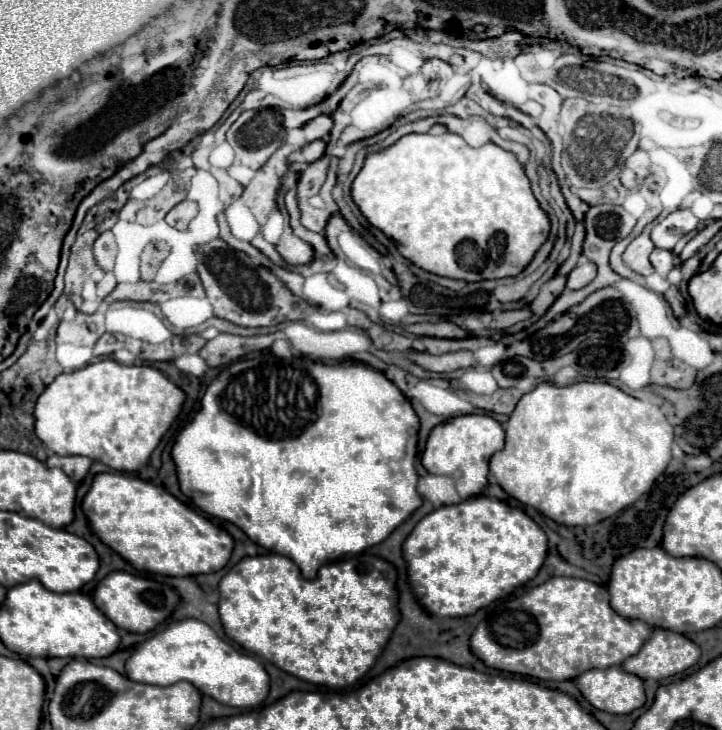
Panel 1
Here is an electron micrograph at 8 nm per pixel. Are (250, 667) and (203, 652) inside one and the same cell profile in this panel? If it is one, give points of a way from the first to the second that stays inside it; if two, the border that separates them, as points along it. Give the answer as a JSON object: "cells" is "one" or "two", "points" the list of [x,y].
{"cells":"one","points":[[231,668]]}

